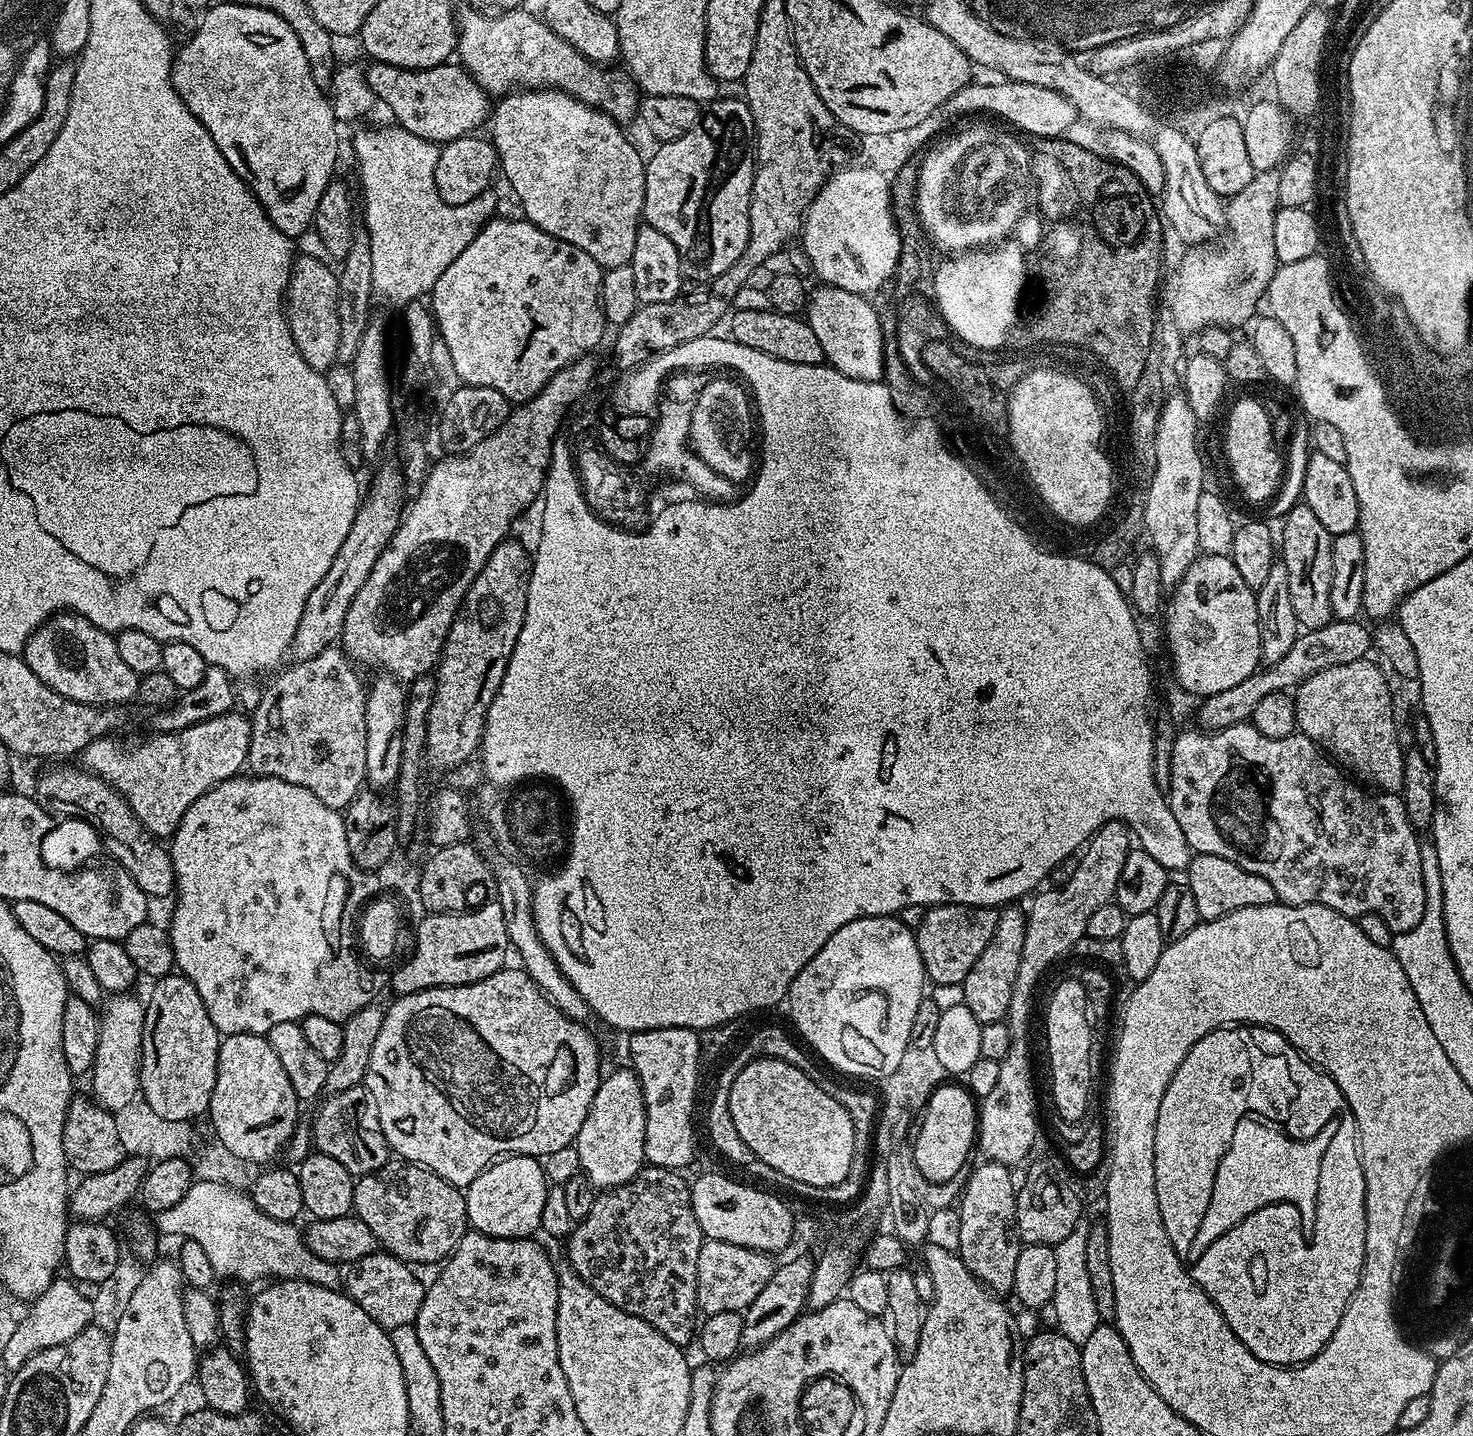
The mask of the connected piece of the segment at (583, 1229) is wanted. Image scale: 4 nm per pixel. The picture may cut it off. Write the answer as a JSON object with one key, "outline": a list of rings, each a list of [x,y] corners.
{"outline":[[[645,1166],[630,1182],[617,1188],[601,1191],[600,1196],[588,1208],[584,1221],[577,1223],[567,1237],[568,1260],[571,1271],[576,1272],[606,1302],[618,1306],[634,1318],[642,1318],[658,1334],[670,1338],[681,1346],[693,1343],[698,1328],[696,1279],[698,1278],[698,1254],[705,1242],[705,1234],[694,1218],[692,1189],[679,1171],[670,1168]]]}

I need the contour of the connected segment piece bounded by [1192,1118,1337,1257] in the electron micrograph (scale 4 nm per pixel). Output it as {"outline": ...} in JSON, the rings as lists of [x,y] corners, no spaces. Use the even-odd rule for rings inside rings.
{"outline":[[[1259,1118],[1240,1120],[1238,1126],[1234,1126],[1234,1138],[1230,1138],[1230,1150],[1226,1150],[1222,1162],[1218,1162],[1218,1174],[1214,1178],[1214,1194],[1210,1194],[1210,1206],[1202,1217],[1202,1226],[1198,1226],[1192,1256],[1200,1256],[1212,1242],[1221,1238],[1222,1234],[1226,1234],[1256,1210],[1261,1210],[1262,1207],[1270,1206],[1272,1203],[1292,1204],[1298,1210],[1303,1210],[1304,1216],[1309,1216],[1319,1202],[1318,1180],[1322,1154],[1325,1153],[1330,1138],[1334,1137],[1336,1123],[1336,1120],[1326,1122],[1326,1126],[1322,1126],[1322,1130],[1314,1134],[1314,1138],[1295,1140],[1287,1131]]]}

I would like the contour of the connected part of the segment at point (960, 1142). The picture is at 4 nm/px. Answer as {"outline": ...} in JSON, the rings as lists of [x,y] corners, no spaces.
{"outline":[[[944,1082],[931,1093],[922,1109],[924,1121],[920,1124],[920,1137],[911,1145],[913,1162],[933,1185],[955,1180],[964,1164],[969,1163],[968,1151],[978,1140],[978,1104],[967,1087],[956,1082]]]}

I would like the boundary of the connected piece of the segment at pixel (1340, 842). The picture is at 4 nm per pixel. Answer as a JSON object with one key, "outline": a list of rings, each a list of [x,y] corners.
{"outline":[[[1250,722],[1232,724],[1229,728],[1199,731],[1181,731],[1177,735],[1173,750],[1172,785],[1166,793],[1169,809],[1174,812],[1179,825],[1182,826],[1186,843],[1189,844],[1193,853],[1218,854],[1242,866],[1242,870],[1250,870],[1250,874],[1258,874],[1266,878],[1266,882],[1274,886],[1277,901],[1285,904],[1294,906],[1321,904],[1330,910],[1338,910],[1338,914],[1353,918],[1373,912],[1384,919],[1386,926],[1390,926],[1394,934],[1414,930],[1414,926],[1418,926],[1419,920],[1422,919],[1422,910],[1426,910],[1426,886],[1422,878],[1422,858],[1420,857],[1422,840],[1421,837],[1416,837],[1419,836],[1417,829],[1413,828],[1406,814],[1406,806],[1399,795],[1363,792],[1359,788],[1361,785],[1355,779],[1345,775],[1321,749],[1317,748],[1314,741],[1303,734],[1293,734],[1286,738],[1266,738]]]}

